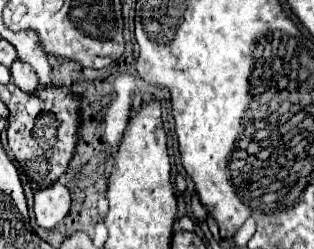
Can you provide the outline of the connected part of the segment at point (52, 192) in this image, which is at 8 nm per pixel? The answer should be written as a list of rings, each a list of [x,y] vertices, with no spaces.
[[[52,184],[50,188],[38,190],[34,194],[34,216],[38,226],[54,228],[66,218],[70,210],[70,192],[64,184]]]

